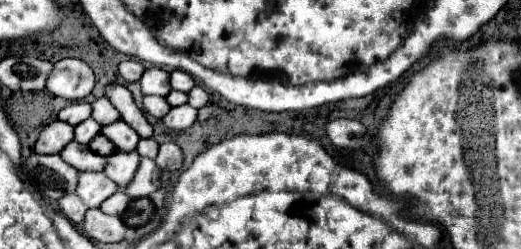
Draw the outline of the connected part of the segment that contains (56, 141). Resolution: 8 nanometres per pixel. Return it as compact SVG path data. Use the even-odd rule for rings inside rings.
M50 122L38 136L34 150L38 154L58 154L74 138L74 128L66 122Z

